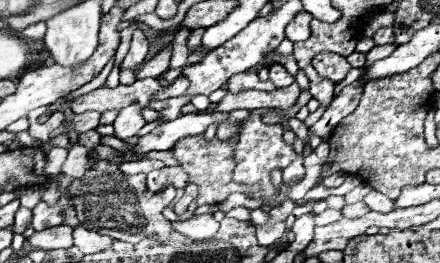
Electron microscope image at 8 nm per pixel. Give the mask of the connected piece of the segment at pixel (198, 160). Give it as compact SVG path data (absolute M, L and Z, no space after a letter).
M188 136L182 138L176 148L172 148L176 160L182 164L182 168L186 170L186 174L190 176L190 182L198 184L200 194L198 194L198 206L200 204L218 204L222 200L226 200L232 192L256 192L254 186L242 186L242 184L234 184L232 182L232 170L234 170L234 144L236 140L228 140L222 142L218 138L214 138L212 142L204 140L204 136Z

